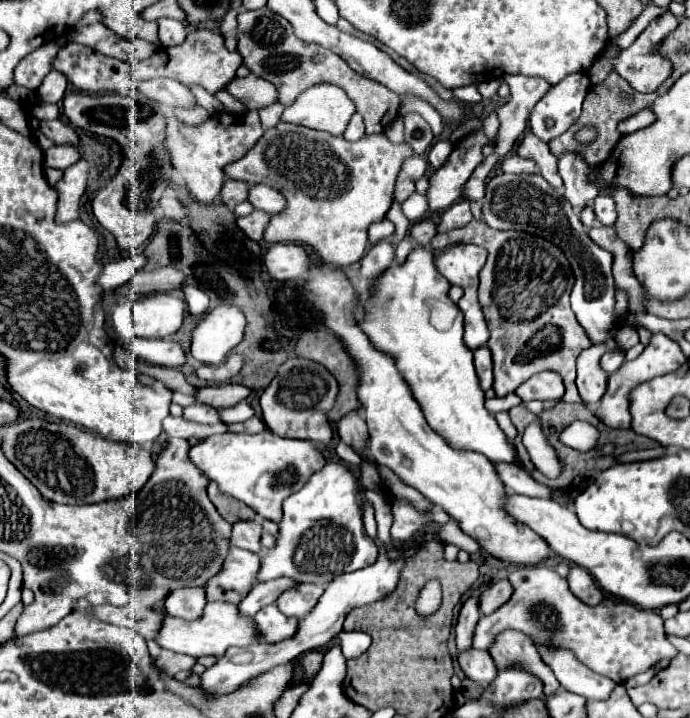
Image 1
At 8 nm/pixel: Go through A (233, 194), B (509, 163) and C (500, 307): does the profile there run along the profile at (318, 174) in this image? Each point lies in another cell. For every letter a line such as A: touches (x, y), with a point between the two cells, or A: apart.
A: touches (238, 180)
B: apart
C: apart

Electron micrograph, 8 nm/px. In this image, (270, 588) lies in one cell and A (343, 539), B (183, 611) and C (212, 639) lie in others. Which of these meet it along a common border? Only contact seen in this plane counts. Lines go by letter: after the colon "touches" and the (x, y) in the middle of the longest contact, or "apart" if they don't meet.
A: touches (274, 578)
B: apart
C: touches (241, 613)

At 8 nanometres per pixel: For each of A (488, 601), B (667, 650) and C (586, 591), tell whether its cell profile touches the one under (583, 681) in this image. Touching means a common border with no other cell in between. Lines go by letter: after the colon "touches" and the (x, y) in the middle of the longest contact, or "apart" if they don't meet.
A: apart
B: touches (579, 661)
C: apart

